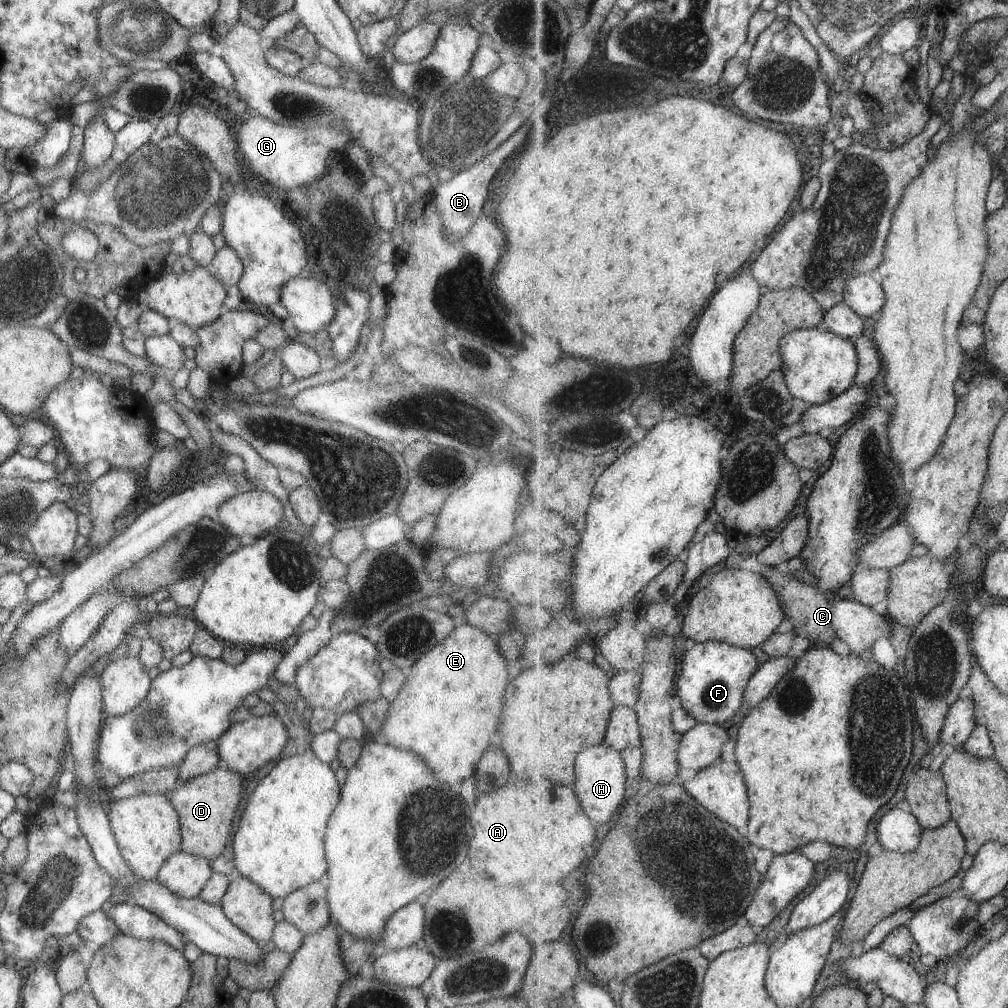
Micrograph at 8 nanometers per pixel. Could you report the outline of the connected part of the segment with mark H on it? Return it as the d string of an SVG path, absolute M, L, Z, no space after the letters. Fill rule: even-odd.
M605 742L585 747L576 758L576 777L573 789L591 820L596 825L611 822L613 816L619 812L621 804L625 802L627 770L621 752Z

